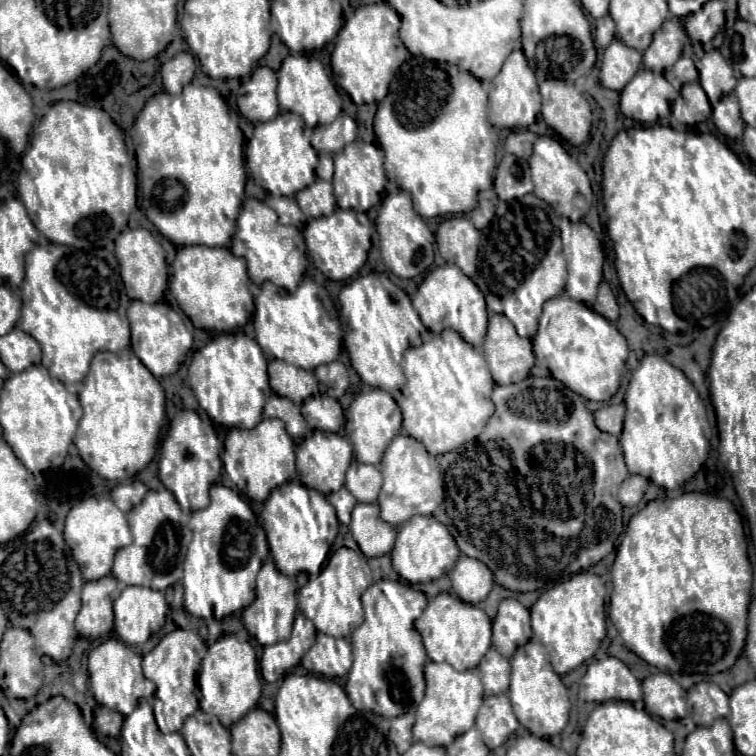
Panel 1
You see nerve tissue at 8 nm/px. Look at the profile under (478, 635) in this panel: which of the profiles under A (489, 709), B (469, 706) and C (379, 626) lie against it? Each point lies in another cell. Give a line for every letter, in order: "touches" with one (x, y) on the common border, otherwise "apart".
A: apart
B: touches (445, 662)
C: touches (420, 632)

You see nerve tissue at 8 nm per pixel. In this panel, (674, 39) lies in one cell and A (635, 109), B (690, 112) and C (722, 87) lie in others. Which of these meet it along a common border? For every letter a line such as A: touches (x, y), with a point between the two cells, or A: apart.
A: touches (652, 70)
B: apart
C: apart

